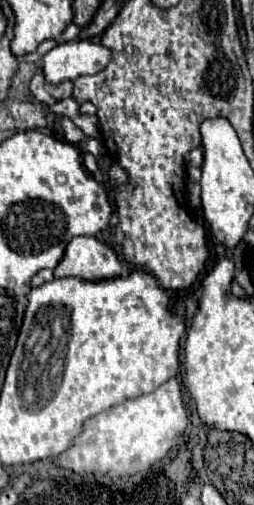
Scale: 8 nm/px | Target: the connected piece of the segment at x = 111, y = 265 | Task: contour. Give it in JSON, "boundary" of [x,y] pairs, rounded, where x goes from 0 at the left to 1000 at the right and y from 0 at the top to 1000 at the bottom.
{"boundary":[[[291,469],[213,533],[213,549],[315,552],[417,552],[472,541],[480,521],[449,493],[378,469]]]}

